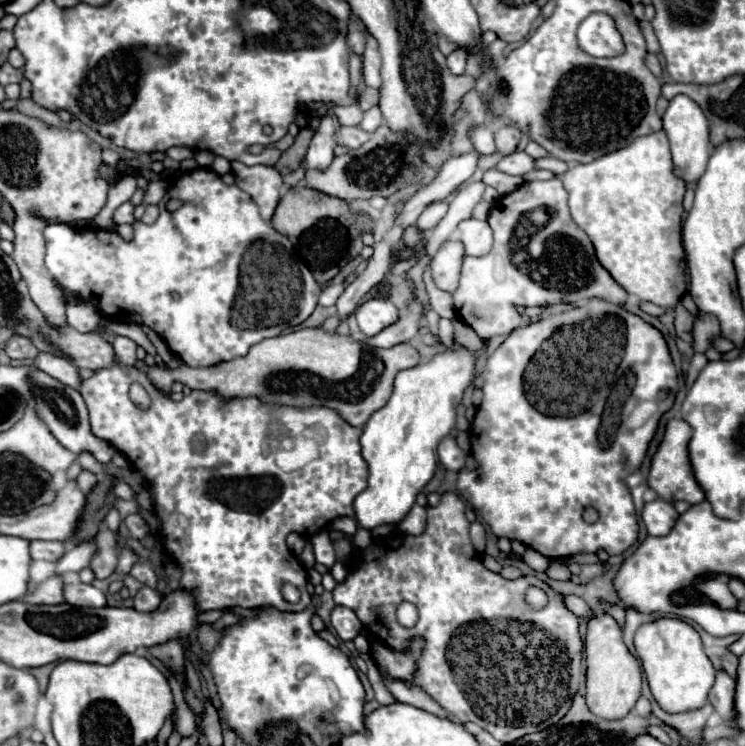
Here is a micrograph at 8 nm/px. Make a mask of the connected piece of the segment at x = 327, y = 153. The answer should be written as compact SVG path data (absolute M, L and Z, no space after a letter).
M324 115L320 119L320 127L312 137L312 143L306 153L306 167L308 169L326 169L334 159L334 133L340 129L336 115Z

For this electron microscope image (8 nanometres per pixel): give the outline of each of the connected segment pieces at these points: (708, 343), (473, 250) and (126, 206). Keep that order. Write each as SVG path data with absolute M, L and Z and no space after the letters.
M700 313L694 319L694 329L692 329L692 347L696 353L704 353L706 349L712 347L714 339L720 337L720 325L714 315Z
M466 219L456 229L456 239L464 243L466 255L482 257L492 249L492 229L488 221Z
M130 201L122 203L114 213L114 223L134 223L134 205Z

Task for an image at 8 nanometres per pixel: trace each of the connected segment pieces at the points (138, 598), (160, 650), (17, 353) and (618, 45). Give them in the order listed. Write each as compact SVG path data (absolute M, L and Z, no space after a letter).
M142 587L134 595L134 609L138 609L138 611L154 611L160 605L160 601L162 601L160 593L156 593L150 587Z
M168 641L164 645L152 647L152 655L158 657L166 667L184 669L184 647L178 641Z
M12 335L8 339L4 351L10 359L34 359L38 355L38 349L26 337L18 337L18 335Z
M592 13L582 21L578 27L578 45L594 57L614 57L624 51L622 37L614 27L612 17L604 13Z

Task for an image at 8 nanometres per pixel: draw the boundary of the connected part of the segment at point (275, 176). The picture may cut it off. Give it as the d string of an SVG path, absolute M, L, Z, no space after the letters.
M234 161L232 175L236 177L236 185L254 199L254 203L260 209L262 219L270 221L270 217L278 205L280 187L282 187L282 177L280 177L278 169L268 167L268 165L248 167L240 161Z

